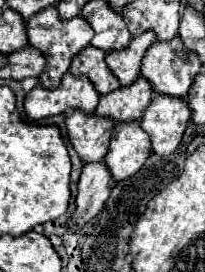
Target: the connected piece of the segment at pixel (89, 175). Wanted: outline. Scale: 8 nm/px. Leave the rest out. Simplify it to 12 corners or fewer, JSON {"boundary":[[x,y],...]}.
{"boundary":[[105,162],[85,164],[77,184],[77,230],[111,194]]}

